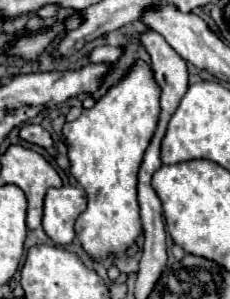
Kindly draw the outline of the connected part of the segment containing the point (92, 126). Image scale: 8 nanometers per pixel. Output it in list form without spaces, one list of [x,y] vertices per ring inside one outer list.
[[[140,61],[128,77],[98,99],[92,109],[84,109],[76,121],[66,123],[62,129],[68,147],[70,173],[84,187],[88,197],[86,211],[76,219],[76,237],[94,261],[102,261],[108,255],[118,257],[142,235],[136,175],[144,151],[156,131],[158,113],[160,87],[154,81],[152,69]]]

